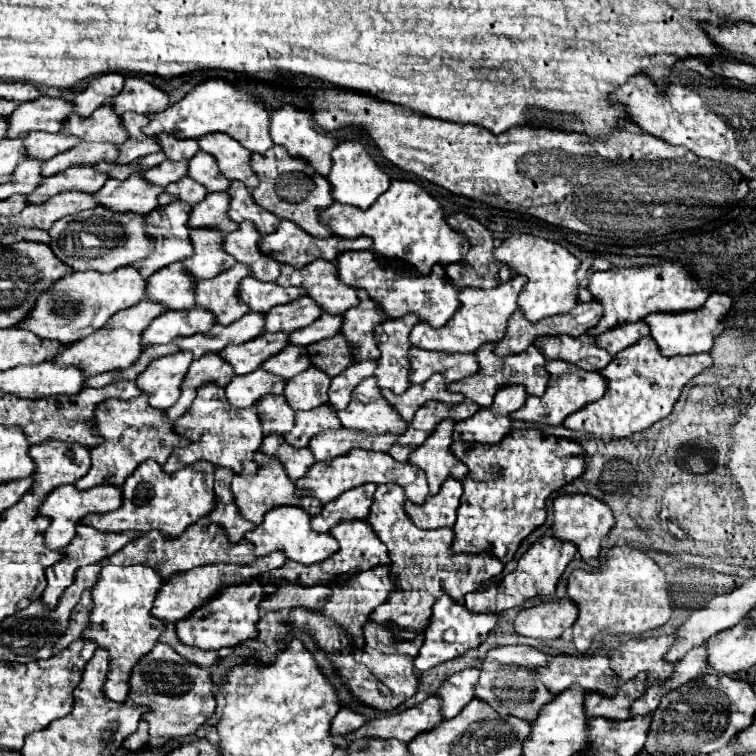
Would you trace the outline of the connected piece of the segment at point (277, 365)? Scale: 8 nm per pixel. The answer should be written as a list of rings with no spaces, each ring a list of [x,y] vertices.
[[[296,345],[284,347],[284,351],[280,351],[278,355],[274,355],[272,359],[262,363],[262,367],[268,373],[274,373],[274,375],[284,377],[284,379],[292,379],[294,375],[306,371],[310,365],[312,363],[308,363],[306,347],[296,347]]]

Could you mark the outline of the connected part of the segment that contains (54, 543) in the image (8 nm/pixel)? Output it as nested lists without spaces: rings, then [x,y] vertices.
[[[60,485],[56,487],[48,497],[46,501],[42,503],[40,507],[40,515],[46,515],[52,519],[50,527],[46,529],[44,537],[46,537],[46,543],[50,549],[58,549],[62,551],[64,547],[68,547],[68,543],[74,539],[76,535],[76,525],[86,517],[86,515],[92,515],[92,513],[110,513],[110,511],[116,511],[122,507],[122,491],[120,487],[110,487],[110,485],[104,485],[104,487],[92,487],[88,491],[80,491],[76,489],[74,485]]]

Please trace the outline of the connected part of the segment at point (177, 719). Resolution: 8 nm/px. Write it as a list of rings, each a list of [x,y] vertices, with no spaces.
[[[156,643],[154,649],[140,659],[130,677],[130,703],[150,707],[150,717],[144,717],[150,725],[152,737],[184,737],[196,733],[204,725],[214,709],[214,683],[206,669],[196,663],[184,661],[172,645]]]

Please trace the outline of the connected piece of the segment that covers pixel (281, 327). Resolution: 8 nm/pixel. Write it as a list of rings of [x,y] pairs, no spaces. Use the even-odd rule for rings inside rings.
[[[300,297],[294,303],[286,303],[280,307],[272,307],[266,313],[266,331],[286,331],[292,333],[314,323],[322,315],[320,307],[312,303],[308,297]]]

